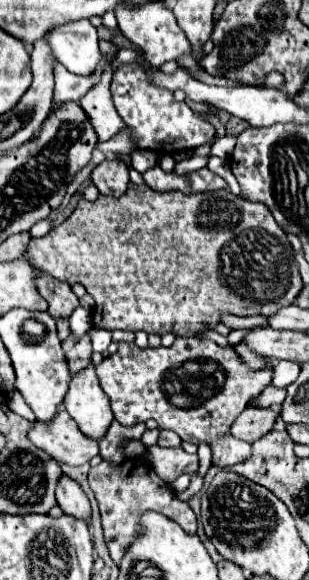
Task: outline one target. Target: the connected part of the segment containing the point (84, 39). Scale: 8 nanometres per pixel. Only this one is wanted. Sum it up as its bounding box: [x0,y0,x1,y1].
[44,18,100,74]

